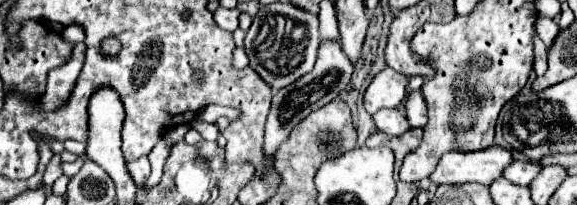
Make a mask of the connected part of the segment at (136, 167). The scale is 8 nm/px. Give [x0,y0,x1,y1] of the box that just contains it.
[127,156,151,186]

